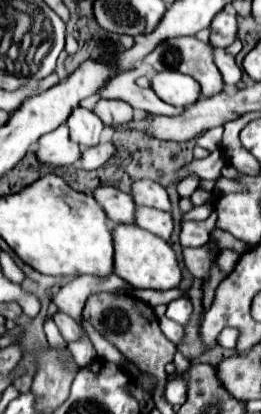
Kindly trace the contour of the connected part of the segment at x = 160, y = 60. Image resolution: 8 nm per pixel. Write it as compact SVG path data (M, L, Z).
M186 35L166 39L144 57L144 63L148 63L156 73L180 71L194 77L202 87L202 95L214 95L224 89L220 71L212 61L212 47L196 37Z

